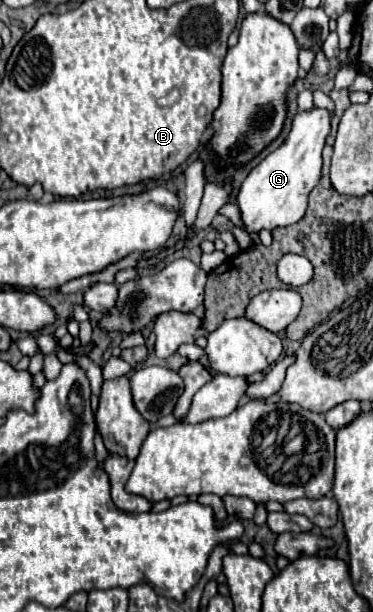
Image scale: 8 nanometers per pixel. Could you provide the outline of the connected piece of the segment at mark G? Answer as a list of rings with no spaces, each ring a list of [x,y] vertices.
[[[314,107],[310,111],[298,111],[292,119],[292,127],[284,143],[266,155],[244,179],[238,191],[238,205],[248,231],[276,229],[278,225],[294,225],[304,217],[310,191],[320,181],[322,149],[330,135],[332,114],[326,109]]]

